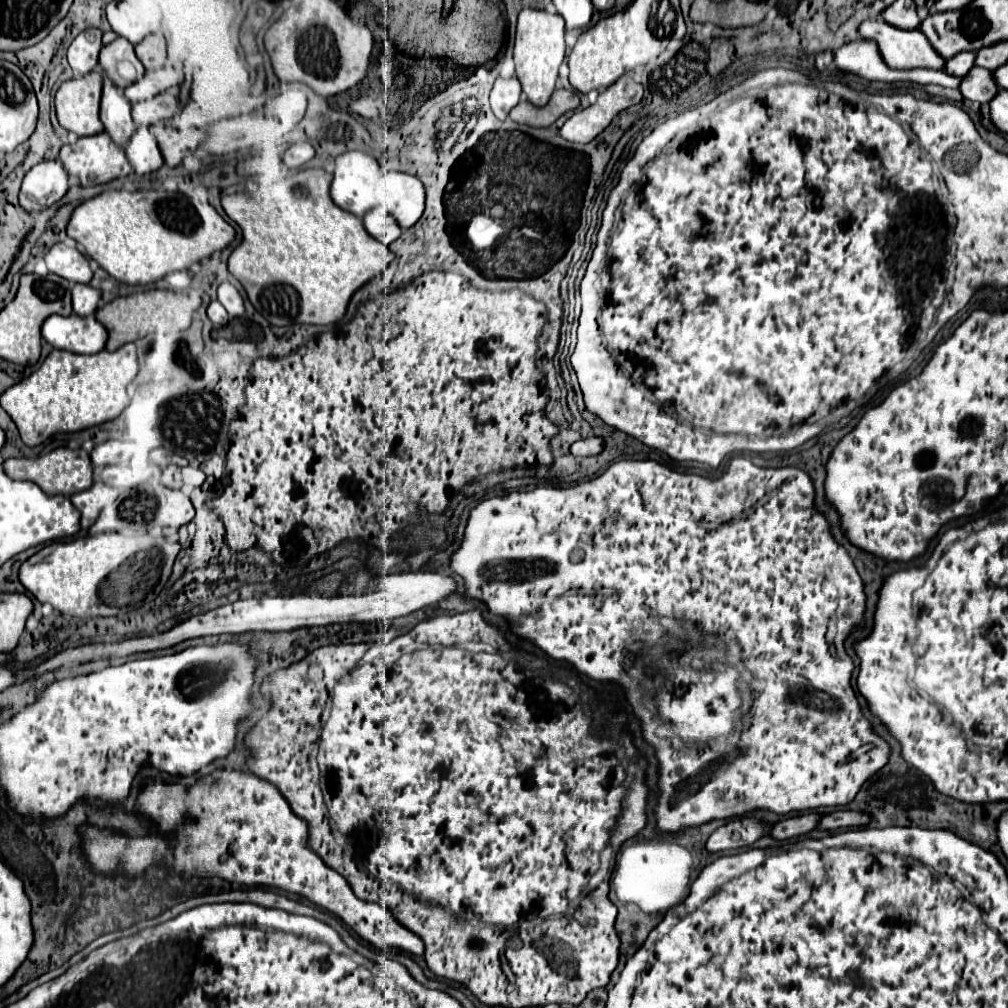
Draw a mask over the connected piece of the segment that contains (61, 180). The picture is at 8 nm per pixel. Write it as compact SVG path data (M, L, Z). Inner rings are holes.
M45 161L33 167L21 185L19 203L25 211L41 211L57 203L65 197L69 191L69 175L63 167L63 163L57 161Z

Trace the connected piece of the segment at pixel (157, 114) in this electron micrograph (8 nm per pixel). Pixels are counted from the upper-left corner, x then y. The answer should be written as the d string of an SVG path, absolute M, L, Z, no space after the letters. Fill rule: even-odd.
M163 93L157 99L133 105L133 119L135 119L135 123L145 123L145 125L153 125L157 121L167 121L179 113L177 103L179 103L179 99L175 95Z

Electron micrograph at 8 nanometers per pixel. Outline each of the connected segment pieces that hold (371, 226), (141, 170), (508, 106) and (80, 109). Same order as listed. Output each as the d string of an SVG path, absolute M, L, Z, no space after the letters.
M381 207L371 209L363 217L363 225L365 225L367 233L373 235L375 239L379 239L383 245L391 245L401 235L401 227L397 225L395 217L391 213L387 213L385 209L381 209Z
M147 127L135 129L133 137L125 145L125 153L137 175L151 173L163 165L163 155L159 151L159 145Z
M497 77L491 89L491 109L495 117L505 121L509 117L509 111L519 103L519 97L521 97L521 85L517 77L511 79Z
M91 71L85 79L71 79L59 87L55 95L55 109L61 127L77 133L79 137L103 131L103 123L99 119L101 81L101 73Z

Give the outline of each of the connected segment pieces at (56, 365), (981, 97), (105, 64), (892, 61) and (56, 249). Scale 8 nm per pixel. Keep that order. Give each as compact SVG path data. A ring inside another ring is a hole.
M125 343L121 349L117 349L113 353L103 349L95 355L77 355L77 353L53 349L47 355L47 359L43 361L43 365L33 375L29 375L21 383L9 387L1 395L1 407L15 421L23 443L29 445L29 447L35 447L55 433L75 433L75 431L89 429L93 425L101 425L105 421L115 419L129 405L127 385L135 379L135 375L137 375L135 343Z
M973 67L969 71L969 75L965 75L961 79L959 91L969 101L989 103L995 97L995 93L997 93L997 85L993 81L993 73L991 71L985 71L981 67Z
M117 37L113 43L109 43L109 45L105 45L105 47L101 49L99 65L101 65L101 69L113 79L113 83L115 83L117 87L121 87L121 89L129 87L133 81L141 79L141 75L145 73L145 69L141 67L141 61L137 59L137 55L135 55L135 51L133 51L133 45L131 45L129 41L125 41L125 39L121 39L121 37ZM121 61L129 61L129 63L135 67L135 79L123 79L123 77L119 75L117 65L119 65Z
M873 19L859 25L859 37L877 43L883 61L891 69L943 69L945 65L945 59L933 51L931 43L919 29L901 31L883 19Z
M65 243L53 245L45 255L45 263L51 273L73 283L89 283L93 277L87 257L81 255L75 247L67 247Z

